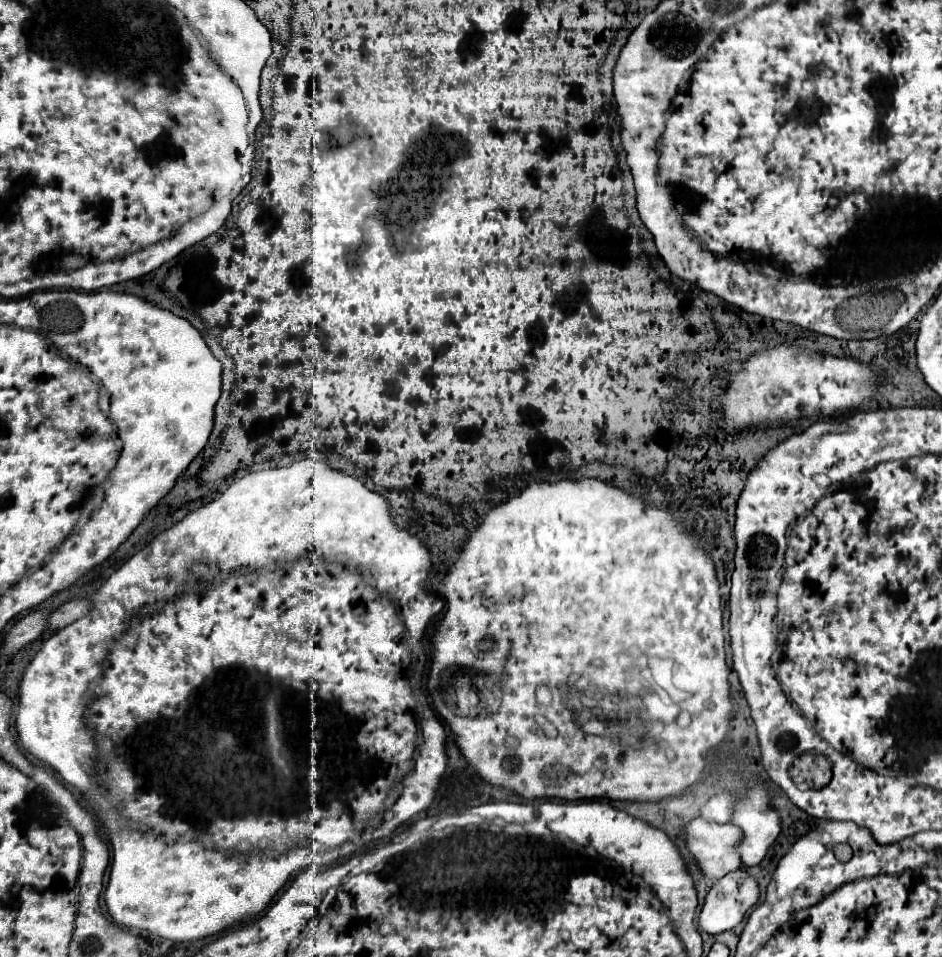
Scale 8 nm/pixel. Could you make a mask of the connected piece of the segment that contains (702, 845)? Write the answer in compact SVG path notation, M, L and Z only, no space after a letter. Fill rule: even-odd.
M693 818L685 824L685 846L697 862L703 876L719 880L725 874L741 868L735 854L739 828L731 824L715 824L703 818Z

